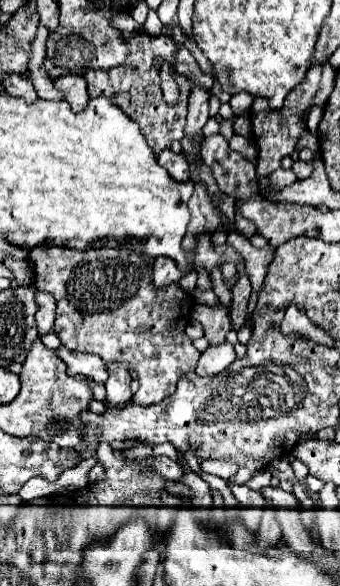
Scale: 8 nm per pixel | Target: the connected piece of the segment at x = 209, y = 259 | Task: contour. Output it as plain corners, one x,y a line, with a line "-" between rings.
210,234
198,236
196,254
194,254
194,270
198,270
198,268
212,270
214,266
220,266
224,262
240,262
240,260
242,260
242,256
232,246
224,244
224,246
212,248

